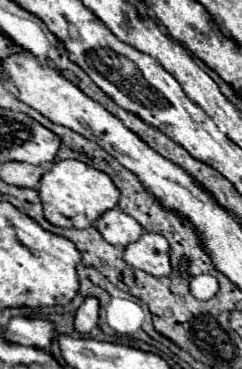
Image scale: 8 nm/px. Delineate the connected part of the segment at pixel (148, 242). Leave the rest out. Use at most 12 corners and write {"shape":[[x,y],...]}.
{"shape":[[146,232],[124,260],[152,276],[172,274],[170,244]]}

